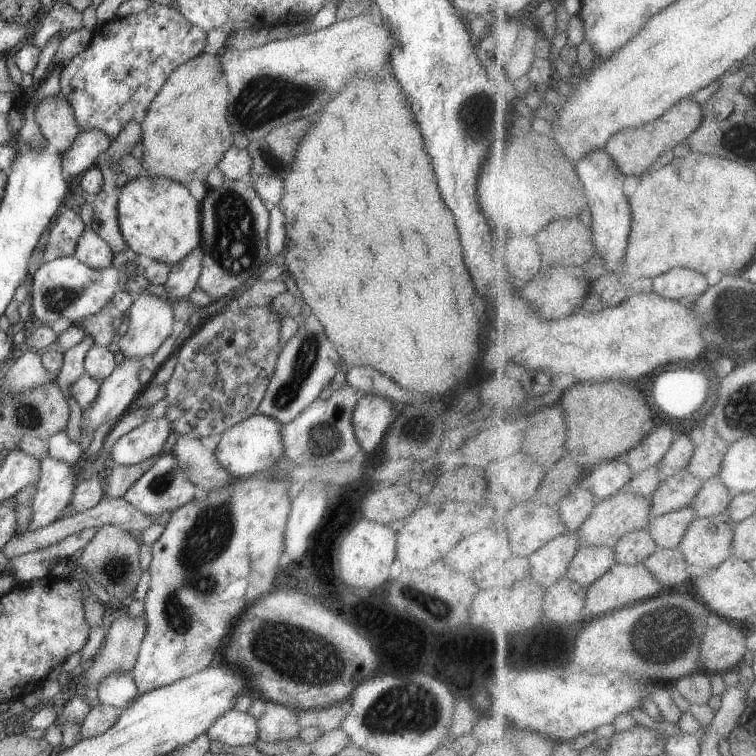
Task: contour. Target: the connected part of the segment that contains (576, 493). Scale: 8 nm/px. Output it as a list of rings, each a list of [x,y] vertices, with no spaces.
[[[572,488],[572,494],[564,498],[562,514],[572,530],[580,530],[586,524],[586,520],[592,516],[594,508],[596,508],[596,496],[592,490]]]

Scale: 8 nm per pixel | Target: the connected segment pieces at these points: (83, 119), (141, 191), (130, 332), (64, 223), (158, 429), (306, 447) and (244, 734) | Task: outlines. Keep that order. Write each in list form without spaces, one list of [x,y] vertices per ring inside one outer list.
[[[153,2],[148,10],[108,20],[93,31],[86,50],[74,56],[60,74],[60,88],[81,130],[102,130],[114,141],[128,122],[142,123],[150,102],[168,76],[184,62],[203,54],[207,34],[182,16],[176,6]]]
[[[148,175],[130,179],[120,189],[117,220],[131,255],[143,255],[171,266],[184,260],[192,250],[201,245],[200,206],[186,185]]]
[[[149,291],[135,295],[133,304],[125,315],[126,323],[118,342],[121,358],[147,360],[158,351],[160,346],[173,333],[174,314],[171,302],[163,296],[155,296]]]
[[[63,209],[54,228],[50,230],[50,240],[44,252],[44,263],[74,255],[78,240],[86,228],[88,227],[82,222],[81,216],[74,210]]]
[[[165,417],[158,420],[145,421],[134,430],[118,438],[112,448],[112,460],[115,464],[131,466],[154,458],[162,452],[162,446],[166,444],[171,428]]]
[[[350,386],[332,392],[328,399],[315,399],[294,420],[282,425],[280,434],[286,458],[297,465],[299,472],[326,470],[332,472],[341,463],[361,452],[352,425],[352,414],[363,393]]]
[[[236,709],[224,712],[206,732],[208,739],[217,744],[230,746],[254,746],[259,739],[261,724],[250,715]]]

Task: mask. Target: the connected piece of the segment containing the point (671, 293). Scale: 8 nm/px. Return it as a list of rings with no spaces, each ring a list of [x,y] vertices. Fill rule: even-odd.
[[[676,268],[664,276],[656,278],[654,292],[668,299],[684,301],[702,297],[709,289],[708,276],[700,274],[698,270]]]

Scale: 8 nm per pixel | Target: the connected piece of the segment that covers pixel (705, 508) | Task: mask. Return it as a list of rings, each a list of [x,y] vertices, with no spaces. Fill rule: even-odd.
[[[718,476],[718,478],[712,478],[706,482],[706,486],[700,492],[700,496],[696,498],[694,506],[700,512],[700,516],[716,516],[716,514],[726,512],[730,508],[730,504],[732,504],[730,488]]]

